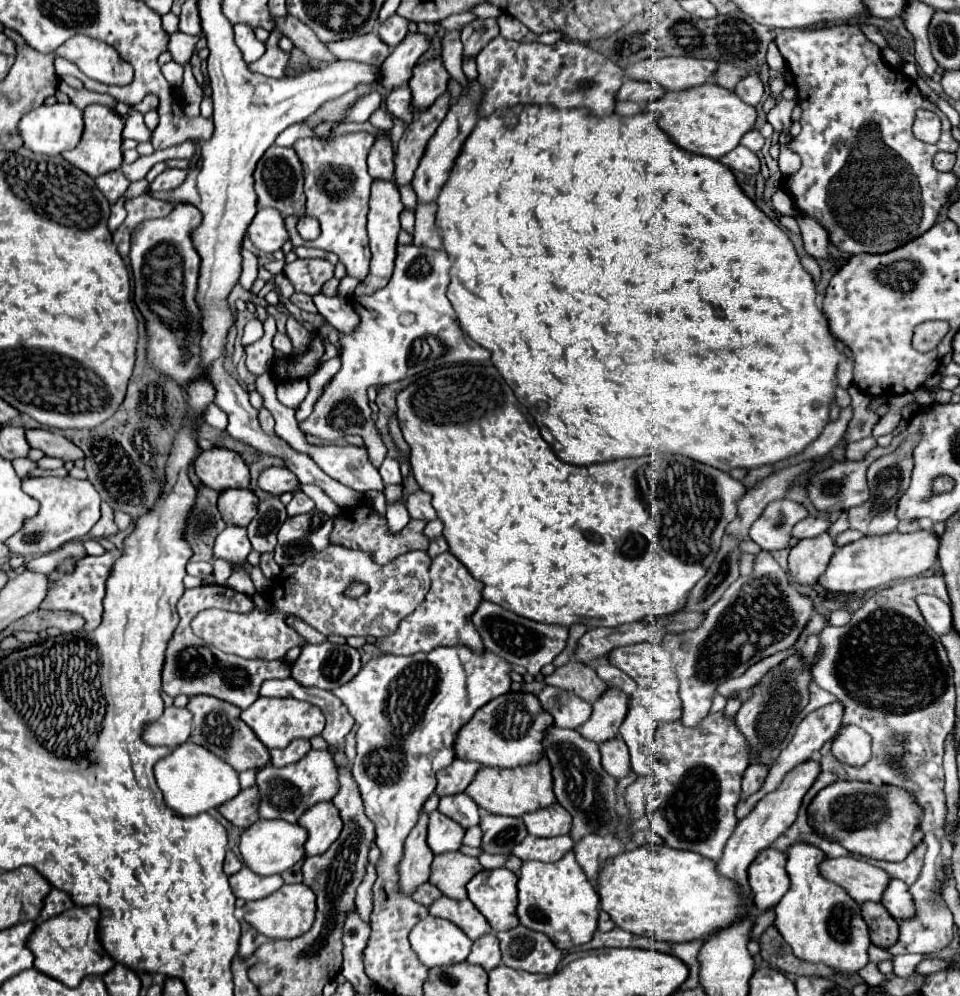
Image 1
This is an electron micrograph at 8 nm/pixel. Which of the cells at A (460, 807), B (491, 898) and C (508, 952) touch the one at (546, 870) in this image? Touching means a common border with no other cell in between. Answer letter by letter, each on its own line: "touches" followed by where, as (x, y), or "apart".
A: apart
B: touches (517, 900)
C: touches (544, 934)

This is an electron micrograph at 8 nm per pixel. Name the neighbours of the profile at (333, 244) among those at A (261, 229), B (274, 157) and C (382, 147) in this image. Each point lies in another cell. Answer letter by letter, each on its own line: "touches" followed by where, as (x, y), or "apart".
A: touches (286, 228)
B: touches (303, 177)
C: touches (367, 161)

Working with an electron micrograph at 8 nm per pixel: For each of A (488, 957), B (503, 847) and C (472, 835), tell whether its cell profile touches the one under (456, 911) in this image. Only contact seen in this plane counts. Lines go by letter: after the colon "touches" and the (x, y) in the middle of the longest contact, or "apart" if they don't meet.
A: touches (482, 935)
B: apart
C: apart

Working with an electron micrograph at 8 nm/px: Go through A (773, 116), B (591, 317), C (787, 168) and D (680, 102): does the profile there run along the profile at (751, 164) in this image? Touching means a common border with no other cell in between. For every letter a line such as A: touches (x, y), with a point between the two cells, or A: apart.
A: apart
B: touches (725, 165)
C: apart
D: touches (728, 151)

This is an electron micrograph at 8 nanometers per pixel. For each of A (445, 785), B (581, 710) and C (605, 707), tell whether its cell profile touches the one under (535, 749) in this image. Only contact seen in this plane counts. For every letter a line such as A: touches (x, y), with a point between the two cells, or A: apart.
A: touches (469, 760)
B: touches (545, 709)
C: apart

